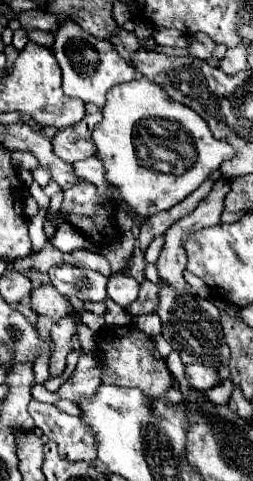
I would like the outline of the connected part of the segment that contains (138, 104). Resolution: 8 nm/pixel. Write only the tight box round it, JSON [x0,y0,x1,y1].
[93,78,235,218]

